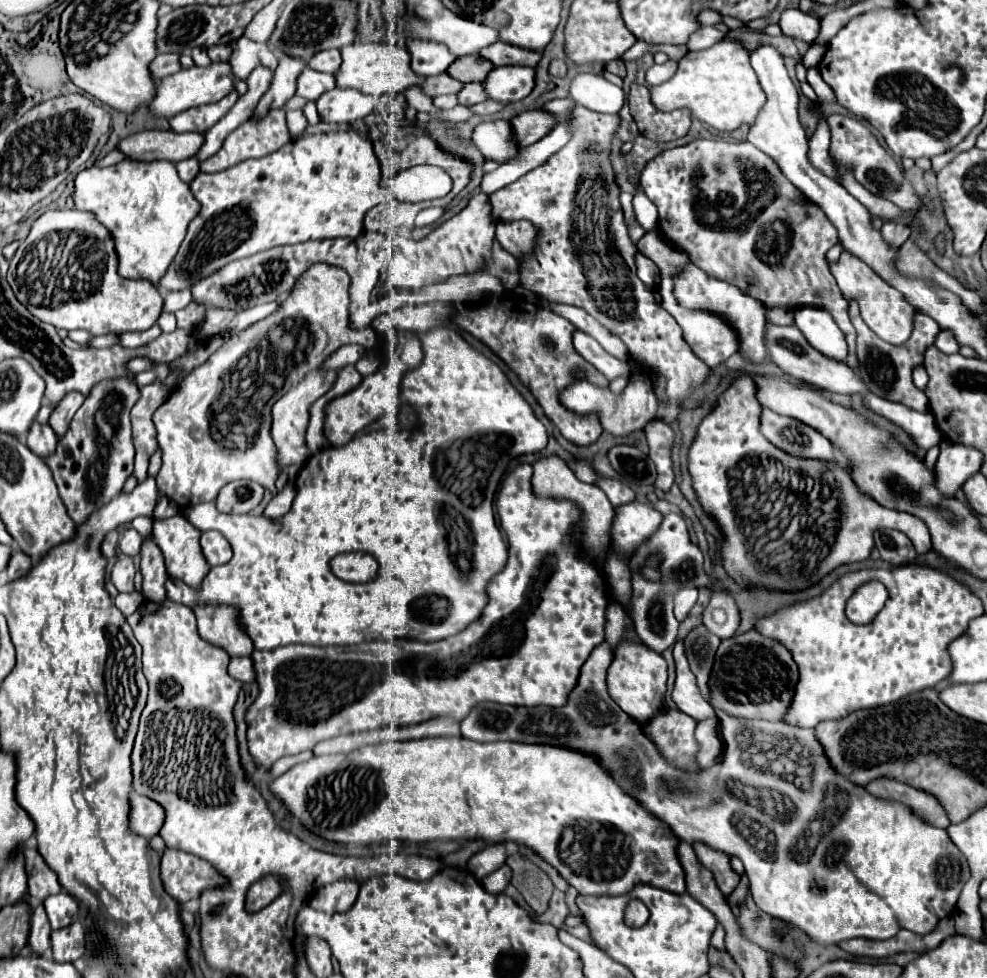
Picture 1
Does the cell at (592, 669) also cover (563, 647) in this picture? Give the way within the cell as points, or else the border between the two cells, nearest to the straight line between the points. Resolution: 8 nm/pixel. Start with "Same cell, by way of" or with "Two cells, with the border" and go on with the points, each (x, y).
Two cells, with the border (508, 705), (558, 708), (563, 707), (567, 703), (569, 694), (576, 686), (582, 665), (590, 656), (590, 653), (605, 641), (605, 610), (610, 599)

